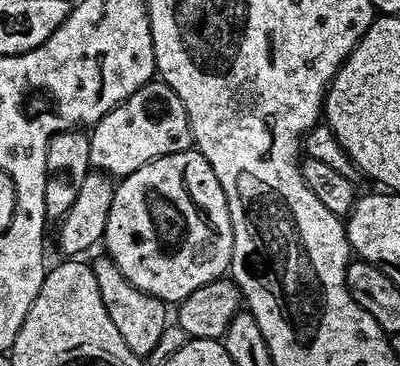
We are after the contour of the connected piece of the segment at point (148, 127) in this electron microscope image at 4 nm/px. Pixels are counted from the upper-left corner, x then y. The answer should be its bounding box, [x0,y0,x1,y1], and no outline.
[90,80,193,179]

